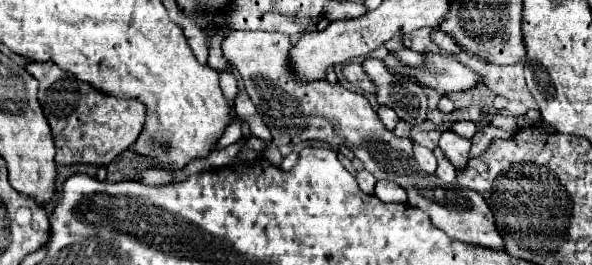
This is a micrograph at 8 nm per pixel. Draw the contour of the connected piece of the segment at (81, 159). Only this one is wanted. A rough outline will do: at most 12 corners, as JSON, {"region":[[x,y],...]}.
{"region":[[28,61],[58,165],[108,165],[138,139],[142,101]]}

